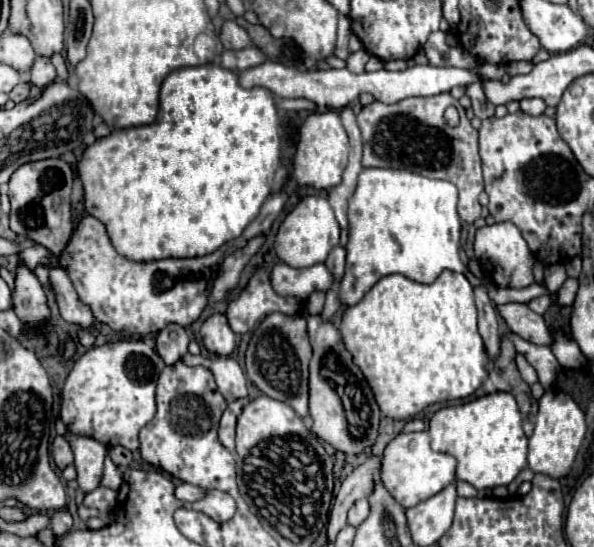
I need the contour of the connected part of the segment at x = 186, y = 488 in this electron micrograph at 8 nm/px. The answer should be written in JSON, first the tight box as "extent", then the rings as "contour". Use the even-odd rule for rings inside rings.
{"extent":[175,483,205,501],"contour":[[[179,483],[175,487],[175,497],[179,501],[197,501],[205,495],[205,489],[201,487],[195,487],[195,485],[189,485],[189,483]]]}

